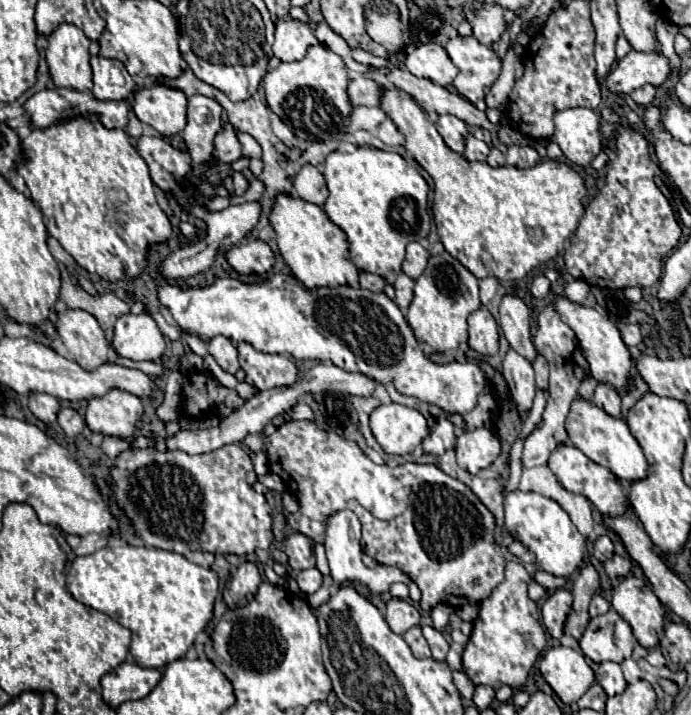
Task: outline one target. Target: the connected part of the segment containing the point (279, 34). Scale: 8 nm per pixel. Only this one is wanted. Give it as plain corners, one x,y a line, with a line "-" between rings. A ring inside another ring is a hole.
294,19
276,23
276,39
274,39
272,51
280,61
300,61
306,49
316,43
318,39
306,23
300,23

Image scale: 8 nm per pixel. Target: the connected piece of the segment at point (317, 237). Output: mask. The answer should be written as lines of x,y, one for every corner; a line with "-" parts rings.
278,197
270,215
270,223
276,231
276,243
280,255
288,263
294,277
306,287
336,287
336,285
356,285
358,269
348,261
348,239
344,231
334,225
322,207
306,203
294,197

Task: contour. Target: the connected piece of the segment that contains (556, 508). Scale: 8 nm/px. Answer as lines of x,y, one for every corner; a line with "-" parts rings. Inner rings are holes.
512,491
504,499
504,513
506,513
506,533
514,533
518,541
522,541
530,551
536,555
536,563
540,569
558,575
558,577
570,577
578,571
584,551
586,551
586,537
576,529
576,525
570,521
568,513
552,499
540,495
540,493
524,493
524,491

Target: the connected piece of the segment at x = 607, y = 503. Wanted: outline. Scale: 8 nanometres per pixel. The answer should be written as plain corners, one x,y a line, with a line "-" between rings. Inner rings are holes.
560,445
552,453
552,457
548,461
548,467
552,469
552,473
560,479
560,483
568,491
574,491
574,493
580,493
580,495
588,497
602,515
622,515
626,511
626,499
622,495
622,489
618,487
616,477
608,469
604,469
602,465
596,465
594,461
590,461
584,453
580,453
580,449

